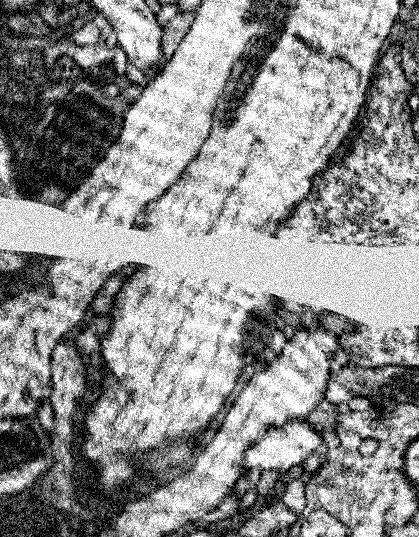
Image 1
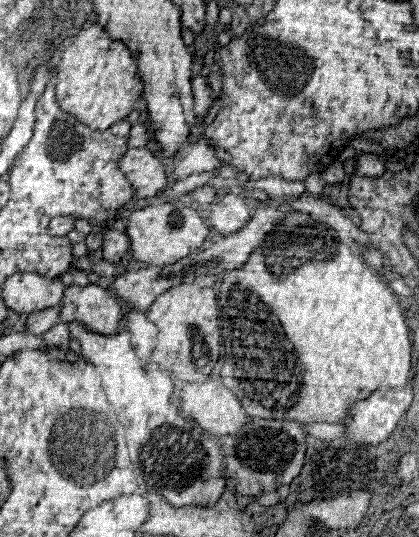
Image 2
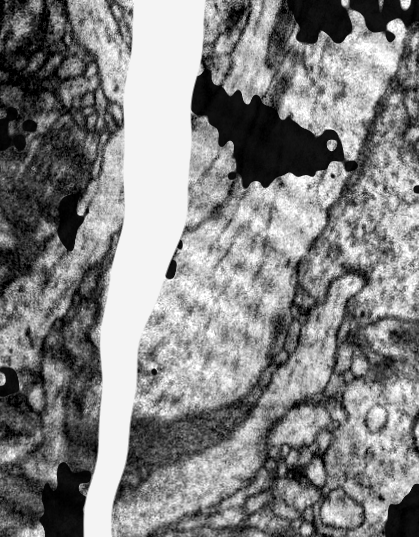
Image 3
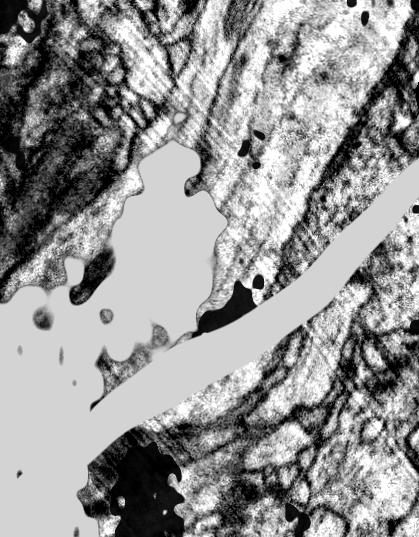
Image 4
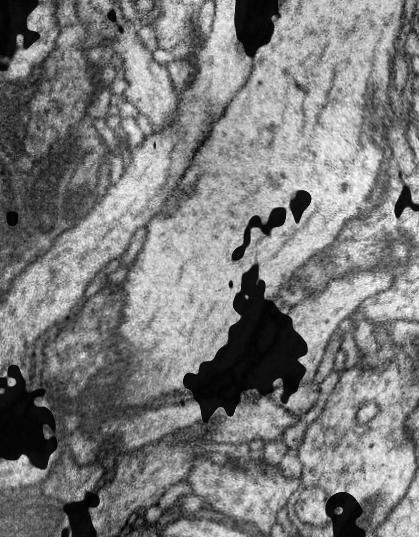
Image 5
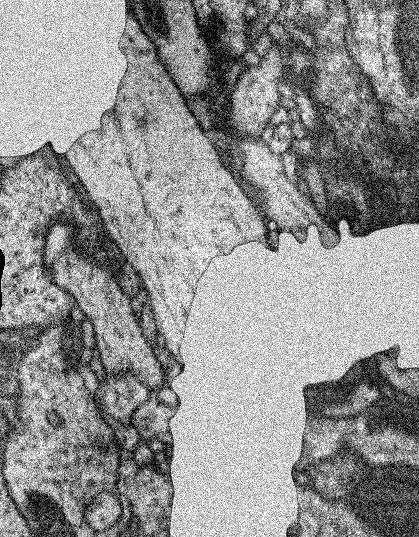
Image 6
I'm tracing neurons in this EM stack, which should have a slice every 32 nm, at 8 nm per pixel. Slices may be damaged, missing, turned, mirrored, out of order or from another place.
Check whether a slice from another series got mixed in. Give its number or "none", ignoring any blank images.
2

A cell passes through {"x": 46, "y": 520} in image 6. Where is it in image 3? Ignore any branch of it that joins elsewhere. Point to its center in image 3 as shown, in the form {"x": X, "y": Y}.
{"x": 384, "y": 473}

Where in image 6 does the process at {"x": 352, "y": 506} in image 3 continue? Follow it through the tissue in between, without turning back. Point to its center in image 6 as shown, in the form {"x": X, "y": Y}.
{"x": 106, "y": 509}

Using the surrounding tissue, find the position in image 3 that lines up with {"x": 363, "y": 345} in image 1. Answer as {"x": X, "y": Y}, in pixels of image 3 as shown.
{"x": 365, "y": 301}

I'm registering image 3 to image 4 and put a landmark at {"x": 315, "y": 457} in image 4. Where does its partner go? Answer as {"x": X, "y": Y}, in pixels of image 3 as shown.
{"x": 327, "y": 440}

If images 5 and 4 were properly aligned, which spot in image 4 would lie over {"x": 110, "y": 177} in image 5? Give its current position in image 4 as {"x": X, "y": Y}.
{"x": 115, "y": 168}

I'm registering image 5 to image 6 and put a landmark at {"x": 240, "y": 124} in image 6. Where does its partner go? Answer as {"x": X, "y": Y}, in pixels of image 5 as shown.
{"x": 172, "y": 123}

